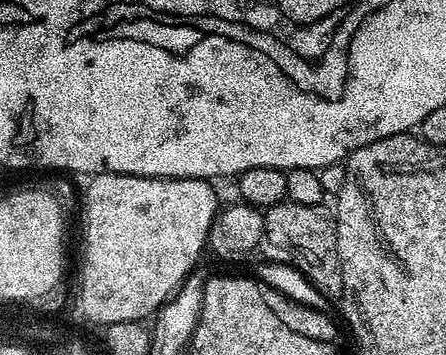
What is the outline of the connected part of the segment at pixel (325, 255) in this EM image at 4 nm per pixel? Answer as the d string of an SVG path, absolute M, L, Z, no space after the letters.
M283 200L281 204L265 209L260 252L267 261L284 263L294 267L330 302L342 294L342 271L335 213L326 209L325 203L316 206L300 206L300 202Z

